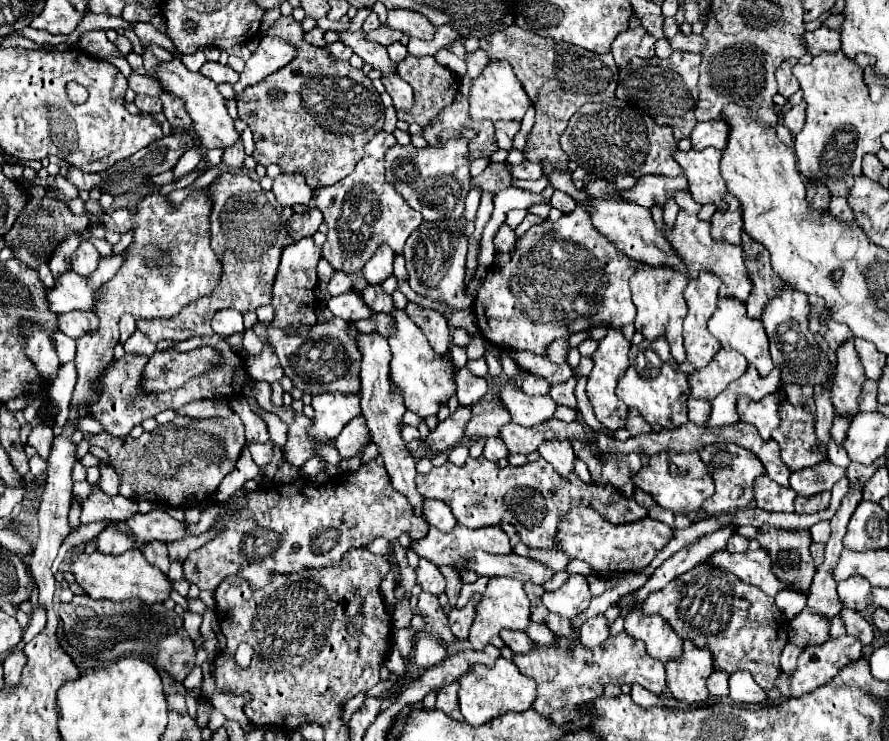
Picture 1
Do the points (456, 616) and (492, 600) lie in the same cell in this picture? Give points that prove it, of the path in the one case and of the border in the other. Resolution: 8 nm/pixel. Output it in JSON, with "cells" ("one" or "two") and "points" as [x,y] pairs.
{"cells":"two","points":[[468,640],[470,635],[470,628],[473,626],[473,623],[475,622],[477,616],[477,607],[481,602],[482,594]]}

